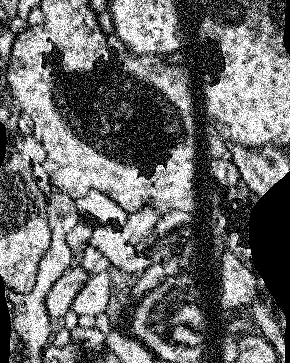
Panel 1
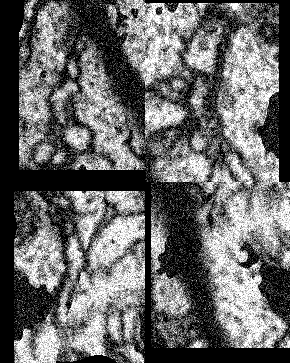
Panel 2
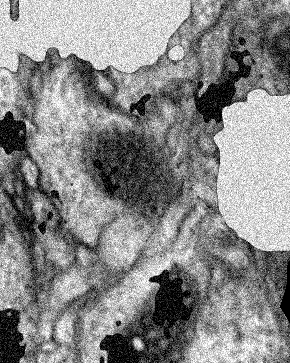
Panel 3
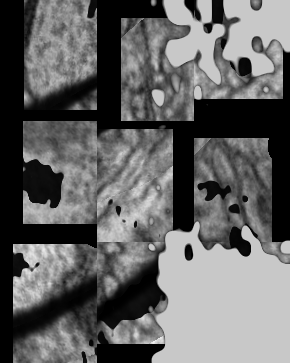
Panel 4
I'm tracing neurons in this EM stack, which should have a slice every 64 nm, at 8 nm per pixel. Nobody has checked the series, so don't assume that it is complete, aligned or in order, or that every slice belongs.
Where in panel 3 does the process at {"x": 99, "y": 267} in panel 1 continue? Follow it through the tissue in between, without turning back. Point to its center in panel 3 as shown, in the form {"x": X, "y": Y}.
{"x": 60, "y": 254}

